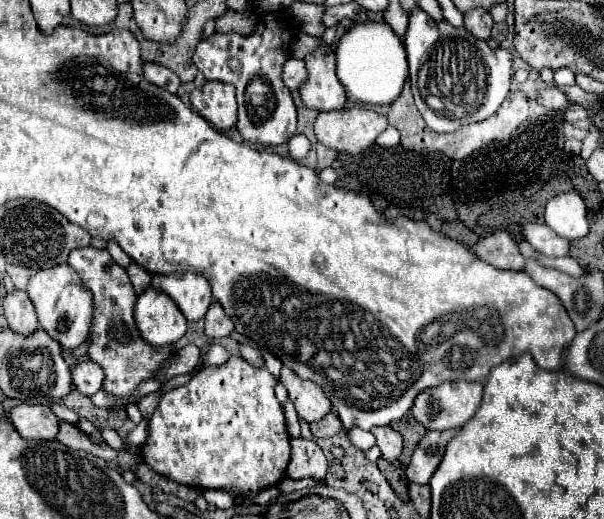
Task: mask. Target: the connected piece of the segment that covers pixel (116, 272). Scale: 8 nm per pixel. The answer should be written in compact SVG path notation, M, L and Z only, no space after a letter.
M95 247L75 249L69 255L69 265L79 273L83 285L93 293L93 323L87 353L89 359L97 363L105 373L103 391L121 399L117 409L125 409L131 403L139 403L139 399L133 397L133 391L139 387L141 381L155 377L163 363L175 353L175 345L157 349L149 343L143 343L143 337L139 335L133 317L137 293L133 291L127 271L111 259L109 251L99 251Z

